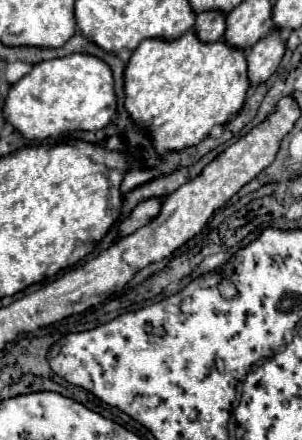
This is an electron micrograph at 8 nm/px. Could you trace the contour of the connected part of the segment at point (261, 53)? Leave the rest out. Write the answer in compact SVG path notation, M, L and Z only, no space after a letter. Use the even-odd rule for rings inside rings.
M272 28L266 38L262 38L250 50L246 50L250 86L256 88L256 86L264 84L278 70L282 56L284 56L282 36L276 28Z

